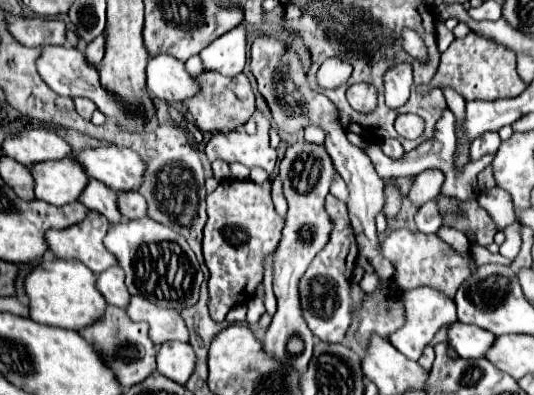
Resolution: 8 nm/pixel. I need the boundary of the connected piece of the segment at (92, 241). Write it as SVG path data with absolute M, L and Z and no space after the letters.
M90 211L80 223L66 229L48 229L44 237L48 249L58 259L78 259L92 273L100 275L108 267L116 265L116 257L106 251L102 243L108 227L110 223L104 219L104 215Z

